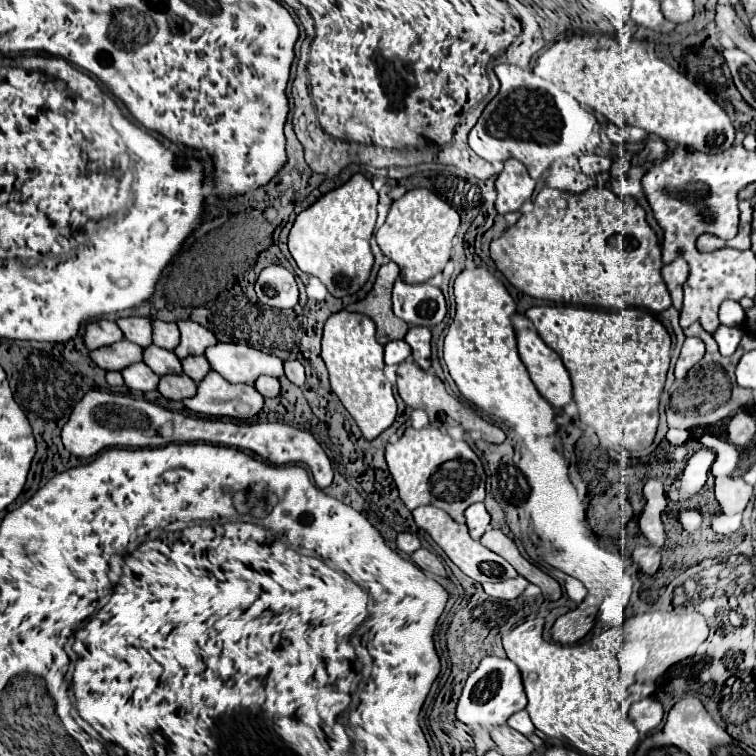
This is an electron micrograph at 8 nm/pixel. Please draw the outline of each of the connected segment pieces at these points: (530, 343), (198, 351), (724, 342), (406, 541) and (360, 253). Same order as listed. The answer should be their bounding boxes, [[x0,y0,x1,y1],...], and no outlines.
[[516,327,572,409],[174,321,218,359],[714,325,742,357],[396,533,420,553],[288,175,378,297]]

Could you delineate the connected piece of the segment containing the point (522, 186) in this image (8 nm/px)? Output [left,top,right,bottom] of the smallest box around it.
[496,159,536,215]

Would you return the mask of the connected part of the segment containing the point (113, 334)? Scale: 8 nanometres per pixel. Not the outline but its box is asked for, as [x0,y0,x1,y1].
[84,319,122,349]

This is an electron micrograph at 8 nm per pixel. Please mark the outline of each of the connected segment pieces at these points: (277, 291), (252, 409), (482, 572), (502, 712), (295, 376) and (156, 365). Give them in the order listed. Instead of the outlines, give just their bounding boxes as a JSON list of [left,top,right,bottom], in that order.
[[254,265,298,309],[182,371,264,419],[412,507,518,583],[456,657,526,725],[284,361,304,387],[144,345,182,375]]

